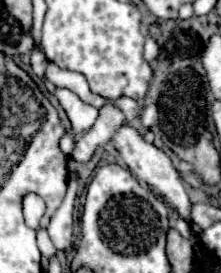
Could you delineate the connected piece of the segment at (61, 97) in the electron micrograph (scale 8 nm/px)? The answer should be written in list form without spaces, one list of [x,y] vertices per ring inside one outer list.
[[[62,87],[56,89],[56,99],[64,107],[64,111],[66,111],[66,115],[70,119],[70,123],[72,123],[70,131],[60,141],[62,151],[70,153],[72,147],[74,147],[74,135],[80,133],[80,131],[90,131],[92,129],[92,125],[96,123],[96,117],[98,117],[98,109],[92,107],[92,105],[88,105],[88,103],[84,103],[70,89],[62,89]]]

